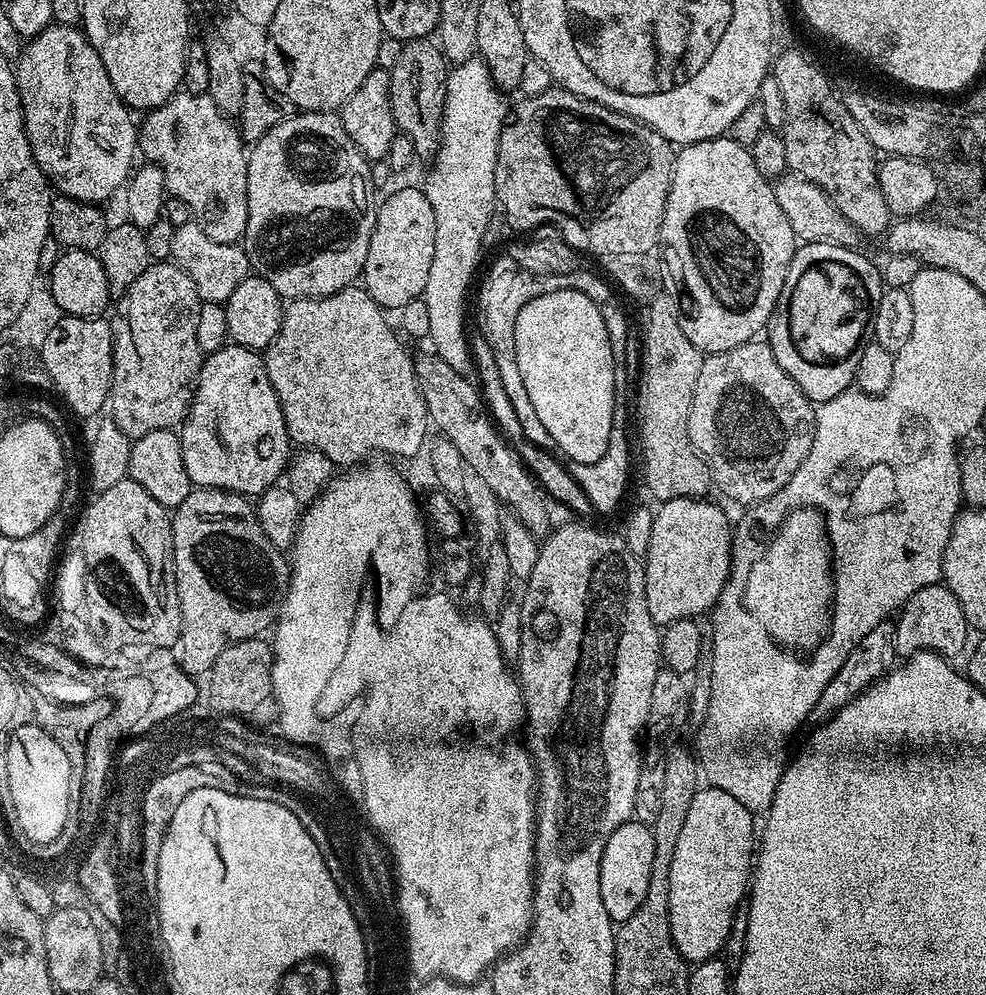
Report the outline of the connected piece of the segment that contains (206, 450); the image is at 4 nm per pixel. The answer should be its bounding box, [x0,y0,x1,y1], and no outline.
[178,342,288,498]

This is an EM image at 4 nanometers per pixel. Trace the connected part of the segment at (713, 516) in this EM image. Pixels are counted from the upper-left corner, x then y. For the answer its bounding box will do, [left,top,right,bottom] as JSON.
[642,498,733,626]

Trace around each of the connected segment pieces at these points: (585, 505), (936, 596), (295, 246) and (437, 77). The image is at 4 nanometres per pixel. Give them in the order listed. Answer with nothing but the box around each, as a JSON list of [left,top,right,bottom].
[[470,334,594,518],[894,582,969,658],[242,111,377,302],[390,39,450,157]]

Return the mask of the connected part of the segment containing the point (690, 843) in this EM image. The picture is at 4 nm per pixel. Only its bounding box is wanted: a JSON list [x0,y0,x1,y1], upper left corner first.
[670,787,758,965]

